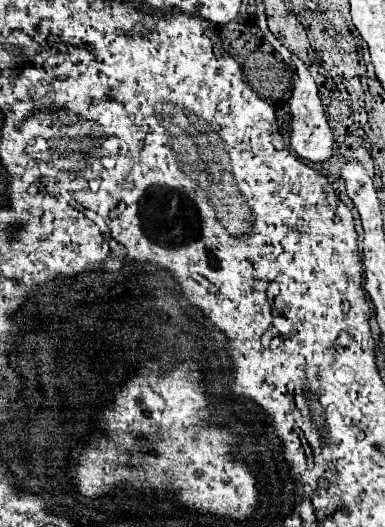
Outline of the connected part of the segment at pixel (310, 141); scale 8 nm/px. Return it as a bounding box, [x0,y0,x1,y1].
[289,62,335,162]

